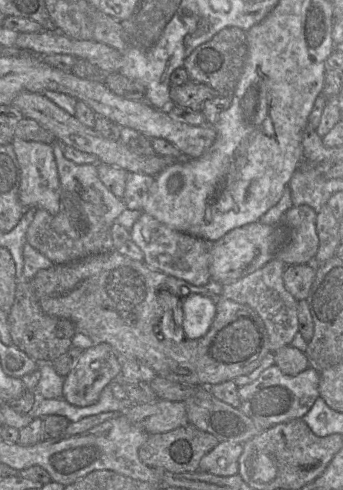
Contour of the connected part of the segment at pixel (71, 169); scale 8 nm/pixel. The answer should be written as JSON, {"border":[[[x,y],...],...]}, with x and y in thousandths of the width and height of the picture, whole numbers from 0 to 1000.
{"border":[[[157,288],[152,298],[175,373],[175,427],[163,439],[149,439],[125,427],[108,427],[93,453],[82,461],[76,494],[157,539],[210,537],[265,520],[332,510],[324,463],[338,445],[370,427],[356,404],[341,404],[292,369],[280,337],[219,335],[190,322],[178,290]]]}

